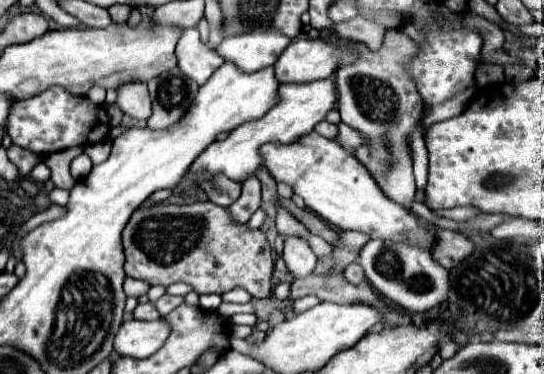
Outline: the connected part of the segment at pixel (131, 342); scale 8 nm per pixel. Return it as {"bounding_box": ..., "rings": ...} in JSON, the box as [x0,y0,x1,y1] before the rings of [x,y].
{"bounding_box":[113,320,169,358],"rings":[[[125,320],[115,334],[113,350],[119,356],[131,356],[131,358],[149,358],[153,352],[157,352],[167,336],[169,326],[165,320],[155,322],[141,322],[141,320]]]}

